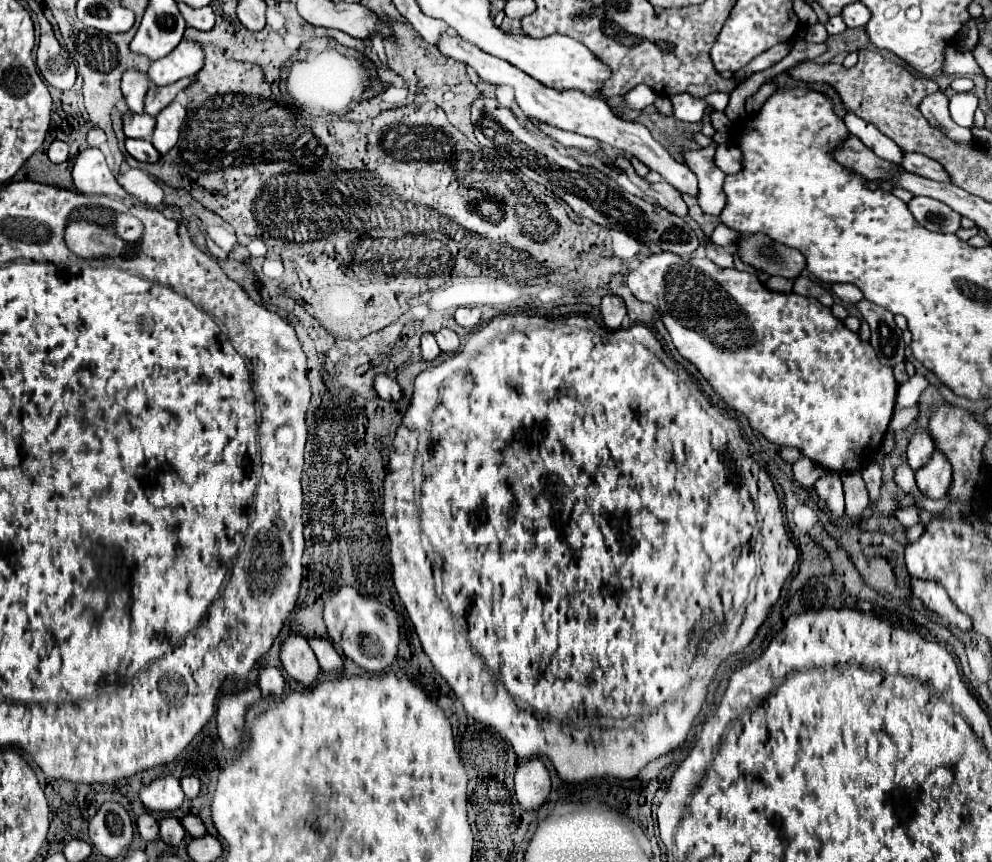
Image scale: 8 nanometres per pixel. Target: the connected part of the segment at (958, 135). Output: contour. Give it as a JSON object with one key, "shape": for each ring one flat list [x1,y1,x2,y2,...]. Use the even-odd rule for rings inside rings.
{"shape":[[938,90,938,92,934,92,934,94,928,94,928,96,922,100,920,112,924,114,924,118,926,118,932,126,940,128,940,130,942,130,946,136,950,136,952,140,962,142,962,144,970,144,972,132,970,132,968,128,958,126,958,124,950,118,950,112,948,112,948,96,946,96,942,90]]}

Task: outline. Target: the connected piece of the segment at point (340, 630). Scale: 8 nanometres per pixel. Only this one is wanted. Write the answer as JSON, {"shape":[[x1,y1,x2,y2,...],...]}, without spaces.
{"shape":[[342,586,338,592,326,598,322,606,322,620,328,628,328,636,342,652,368,672,382,672,398,654,398,618,396,612,376,600,362,598,352,586]]}

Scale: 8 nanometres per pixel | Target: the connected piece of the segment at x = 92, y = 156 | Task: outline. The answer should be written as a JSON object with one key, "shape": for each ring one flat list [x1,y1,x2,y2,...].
{"shape":[[86,148,84,152,78,154,74,168,72,168,72,180,74,180,76,192,80,194,104,194,104,196,132,198,116,182,112,170,106,164,102,150,98,148]]}

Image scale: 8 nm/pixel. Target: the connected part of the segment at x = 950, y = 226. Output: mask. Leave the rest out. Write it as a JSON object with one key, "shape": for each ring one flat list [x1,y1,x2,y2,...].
{"shape":[[914,196,908,202,908,210,916,218,916,222,920,222,930,232,956,232,960,228,962,216,940,200]]}

